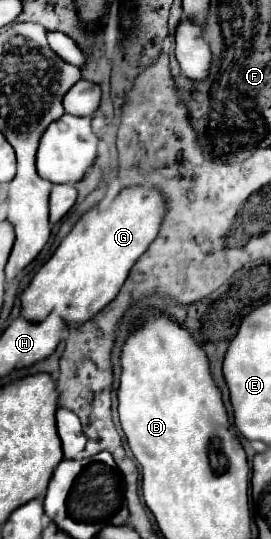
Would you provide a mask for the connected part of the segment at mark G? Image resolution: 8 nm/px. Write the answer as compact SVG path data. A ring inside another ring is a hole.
M155 187L123 189L113 199L109 209L99 211L97 207L93 207L91 211L87 211L75 223L71 233L61 241L61 245L51 255L51 259L33 275L31 283L23 289L23 293L21 293L21 317L25 317L27 321L41 323L51 313L57 313L69 329L77 329L79 325L89 321L89 317L95 317L95 313L99 313L119 293L123 281L127 279L129 269L143 255L143 251L149 247L149 243L155 239L159 225L163 221L163 215L165 215L165 199L163 199L161 191L157 191Z

